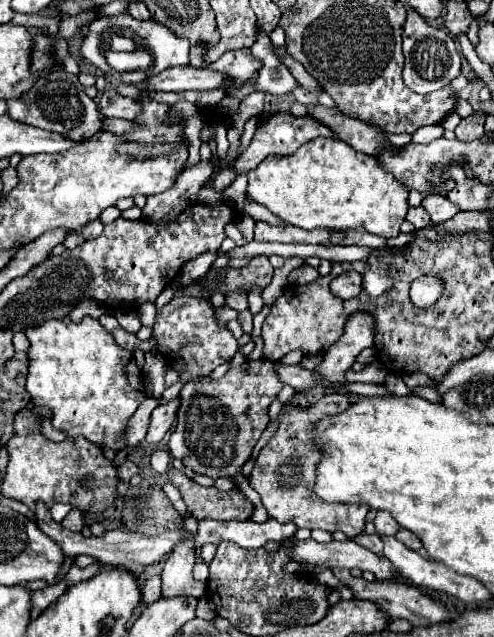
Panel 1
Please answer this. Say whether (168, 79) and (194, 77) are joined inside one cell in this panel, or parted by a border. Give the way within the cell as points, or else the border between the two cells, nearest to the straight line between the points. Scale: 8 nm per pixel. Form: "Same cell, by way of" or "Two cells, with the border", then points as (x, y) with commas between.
Same cell, by way of (180, 82)

